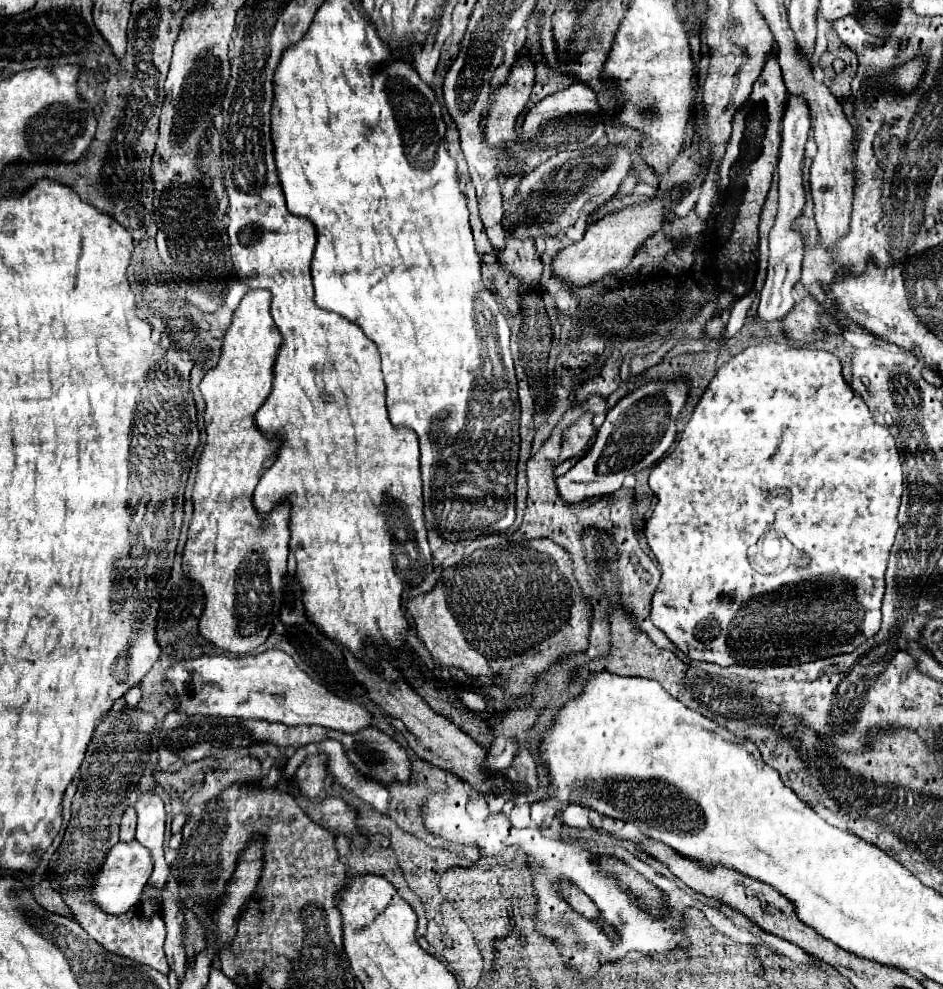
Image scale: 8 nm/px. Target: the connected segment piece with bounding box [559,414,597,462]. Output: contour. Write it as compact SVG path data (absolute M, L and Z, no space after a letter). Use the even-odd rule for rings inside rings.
M583 414L581 420L575 426L571 426L571 428L567 428L563 432L563 450L559 454L559 462L569 460L575 454L579 454L581 450L585 450L589 438L593 434L597 434L597 430L595 430L595 426L591 422L591 414Z

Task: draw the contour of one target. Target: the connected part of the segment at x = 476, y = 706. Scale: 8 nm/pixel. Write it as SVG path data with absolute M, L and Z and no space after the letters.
M467 688L467 690L461 694L461 698L463 698L463 704L465 704L467 708L471 708L471 710L485 710L485 700L483 700L475 690Z

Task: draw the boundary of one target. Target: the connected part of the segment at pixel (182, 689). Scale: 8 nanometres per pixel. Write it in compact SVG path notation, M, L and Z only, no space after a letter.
M267 650L243 658L187 658L167 668L165 680L175 688L177 710L187 716L199 714L235 720L267 720L287 726L317 724L339 732L357 732L371 724L371 714L363 706L341 700L325 686L311 680L295 660L281 650Z

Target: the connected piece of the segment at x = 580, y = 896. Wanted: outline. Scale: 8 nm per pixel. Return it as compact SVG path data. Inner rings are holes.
M565 884L565 886L563 886L563 898L567 898L567 902L569 902L579 914L583 914L585 918L593 920L593 918L597 916L595 904L593 904L581 890L575 890L575 886Z

